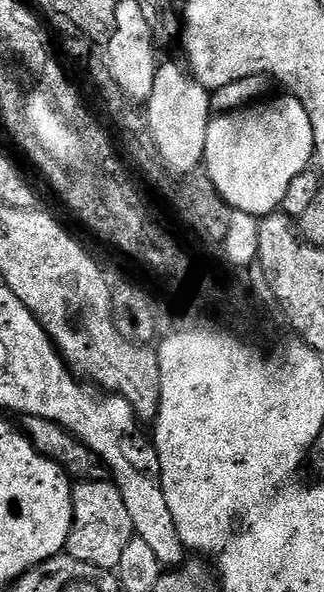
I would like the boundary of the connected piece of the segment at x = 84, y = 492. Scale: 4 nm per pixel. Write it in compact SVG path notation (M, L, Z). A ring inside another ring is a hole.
M110 480L80 481L72 488L73 495L73 527L67 540L66 556L81 559L81 563L93 563L93 567L114 571L117 563L121 563L121 555L125 555L125 546L135 536L133 519L129 519L129 510L125 507L125 499L121 499L121 491Z

